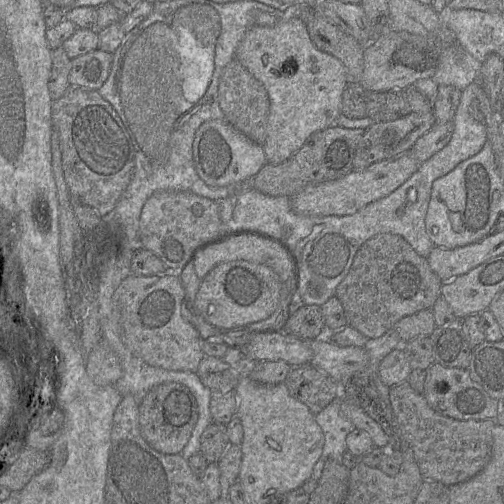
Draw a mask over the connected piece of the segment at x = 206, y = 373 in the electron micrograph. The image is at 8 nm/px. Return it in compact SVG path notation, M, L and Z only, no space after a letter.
M205 357L196 372L201 382L211 391L234 390L241 377L222 359Z

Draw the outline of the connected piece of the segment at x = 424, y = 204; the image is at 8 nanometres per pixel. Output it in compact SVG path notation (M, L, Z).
M478 77L477 79L475 79L472 83L470 83L467 87L465 87L462 90L459 105L458 105L457 110L455 112L455 115L452 119L454 129L453 129L451 139L448 142L448 144L446 146L444 146L440 151L435 153L433 156L431 156L429 159L427 159L426 161L421 163L418 170L409 179L407 179L401 186L399 186L397 189L395 189L392 193L390 193L386 197L383 197L377 201L374 201L374 202L366 205L364 208L362 208L361 210L357 211L356 213L354 213L352 215L346 215L346 216L307 216L307 215L298 214L298 213L293 211L293 209L291 207L291 203L290 203L290 197L286 197L286 196L273 197L273 196L265 195L265 194L263 194L255 189L250 189L250 190L248 190L248 191L246 191L243 194L238 196L236 205L234 207L232 218L229 222L226 223L227 228L229 230L234 230L236 235L241 235L241 234L254 235L254 236L265 238L265 239L276 240L276 241L280 242L282 245L284 245L289 253L291 260L293 261L293 263L295 265L296 273L297 273L298 279L299 279L298 291L299 291L300 296L302 298L302 301L305 305L322 306L328 299L333 297L335 295L337 286L341 283L341 281L348 274L349 269L351 267L351 264L353 262L354 256L355 256L356 252L358 251L358 249L360 248L360 246L364 242L366 242L368 239L372 238L373 236L375 236L377 234L391 233L391 234L399 235L410 244L410 246L414 249L414 251L419 256L427 258L427 256L429 255L429 253L431 252L431 250L435 246L433 244L433 242L430 240L430 238L428 237L427 232L426 232L426 226L425 226L425 216L426 216L428 205L429 205L430 198L431 198L431 189L432 189L433 182L436 179L438 179L438 178L446 175L450 171L452 171L462 161L476 155L484 147L484 145L487 142L487 130L486 130L486 126L484 125L484 116L482 115L482 113L479 109L479 104L478 104L478 100L477 100L477 91L480 88L483 88L483 85L480 81L480 78Z

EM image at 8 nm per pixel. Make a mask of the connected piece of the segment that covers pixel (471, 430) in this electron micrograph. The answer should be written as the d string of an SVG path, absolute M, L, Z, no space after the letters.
M408 381L389 388L390 403L400 432L400 439L411 448L425 481L437 481L446 486L465 482L477 475L490 460L492 452L492 430L496 420L456 420L434 411L424 395L416 392Z

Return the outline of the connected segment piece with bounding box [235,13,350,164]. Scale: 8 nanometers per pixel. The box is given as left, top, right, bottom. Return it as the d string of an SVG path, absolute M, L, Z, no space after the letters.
M282 13L282 19L274 26L252 26L235 58L264 85L269 96L270 112L262 146L268 163L285 162L315 132L336 124L342 92L350 77L338 58L316 48L299 16Z

